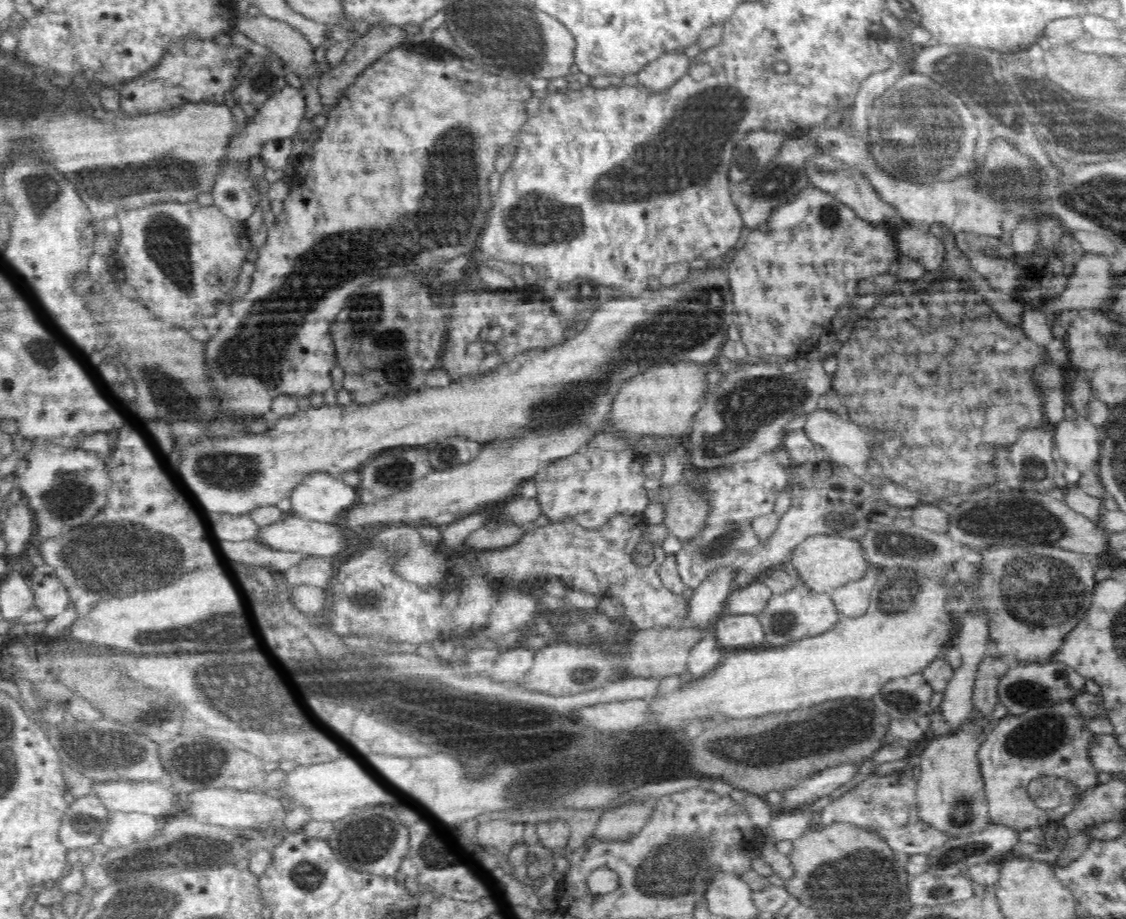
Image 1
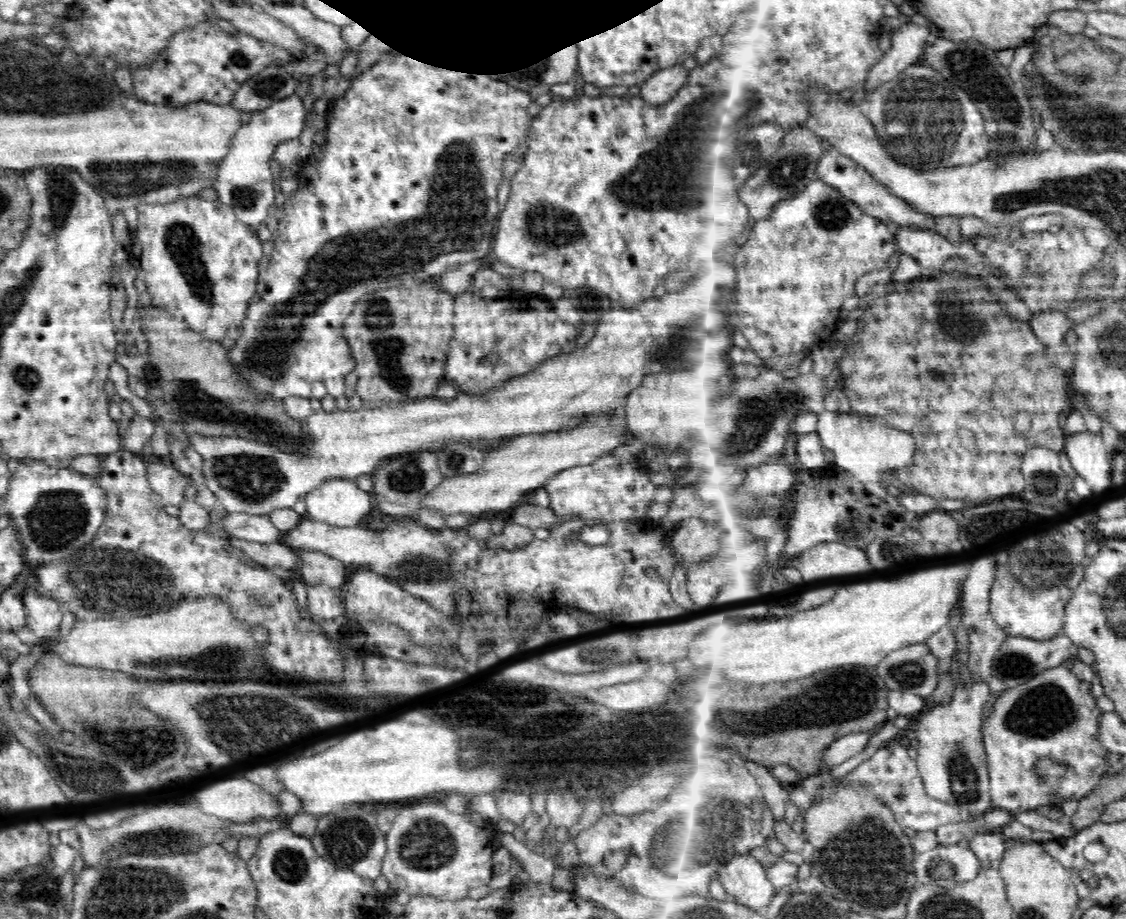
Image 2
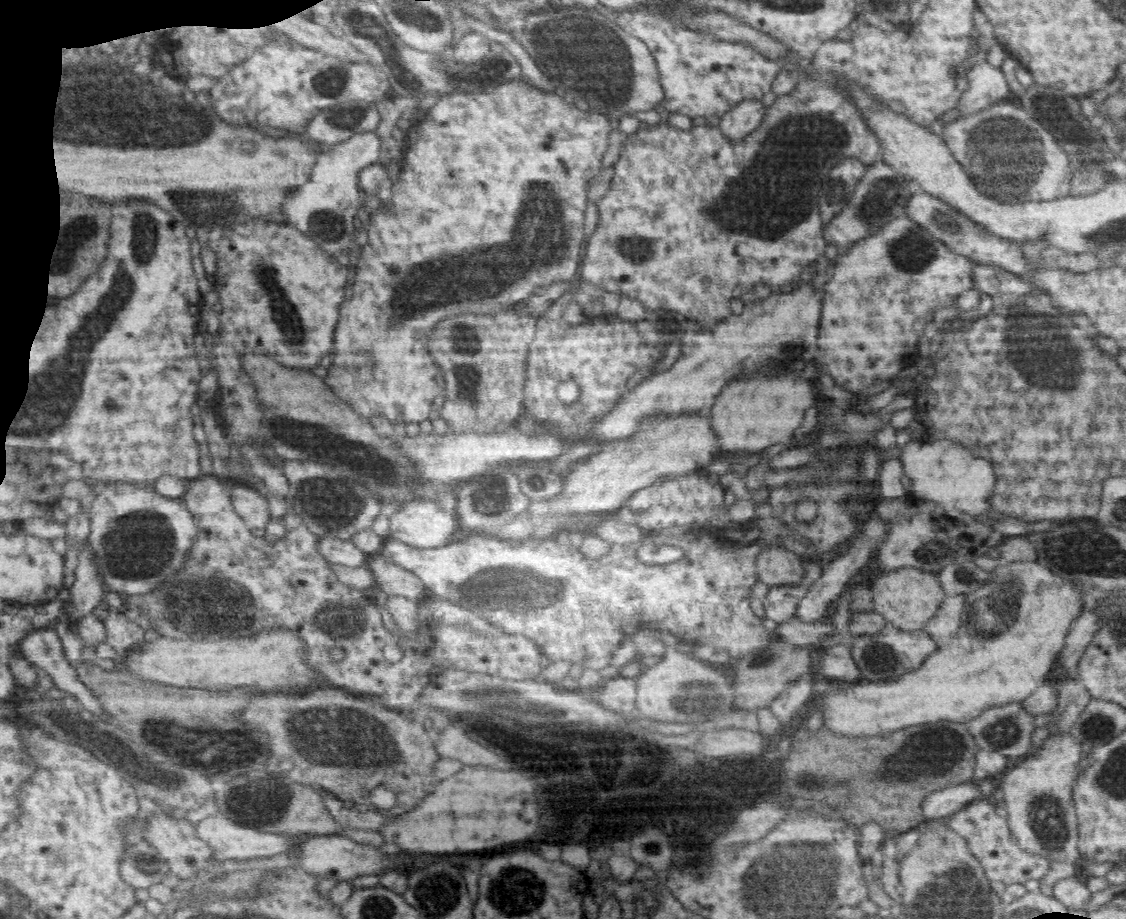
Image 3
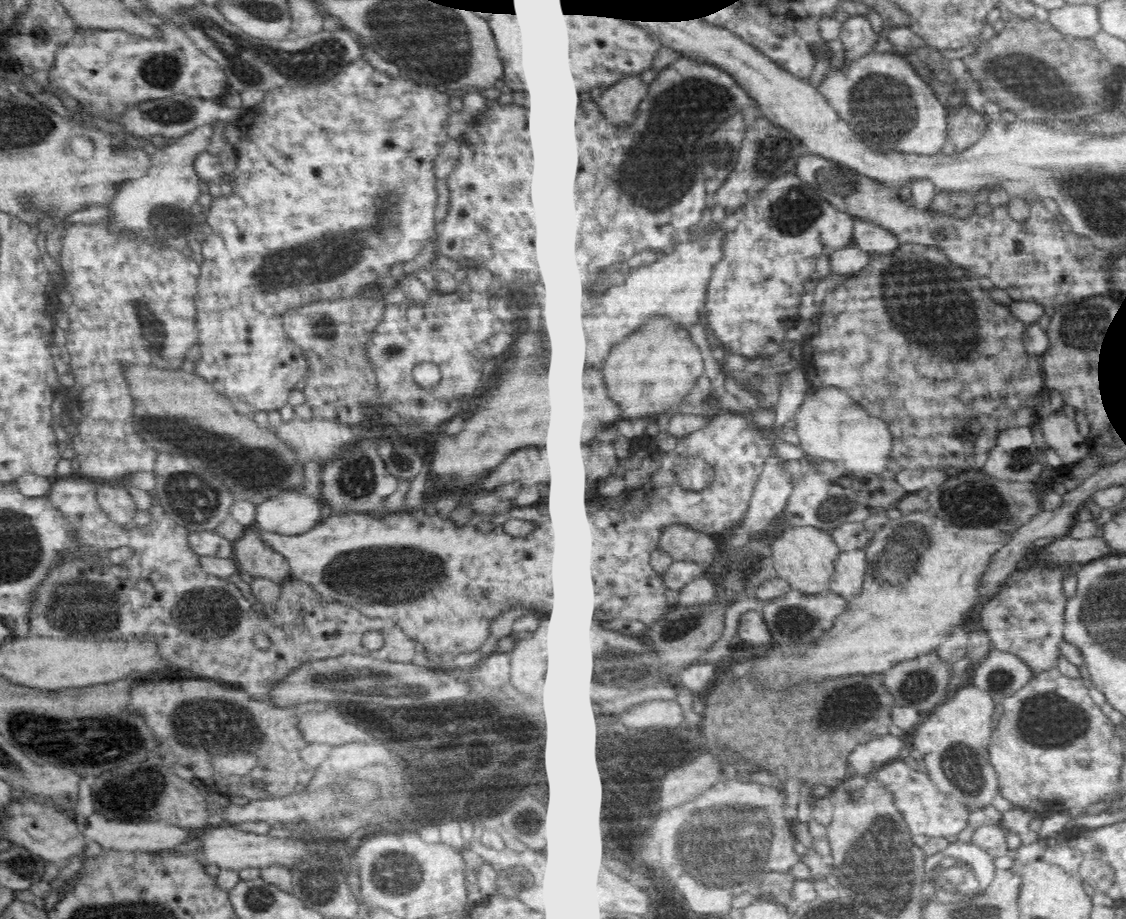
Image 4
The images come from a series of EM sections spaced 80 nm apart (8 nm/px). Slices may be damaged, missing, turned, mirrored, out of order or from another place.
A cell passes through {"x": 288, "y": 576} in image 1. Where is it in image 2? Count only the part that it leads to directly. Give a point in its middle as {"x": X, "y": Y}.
{"x": 318, "y": 568}

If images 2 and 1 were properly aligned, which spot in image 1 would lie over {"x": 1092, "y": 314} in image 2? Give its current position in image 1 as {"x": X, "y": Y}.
{"x": 1088, "y": 312}

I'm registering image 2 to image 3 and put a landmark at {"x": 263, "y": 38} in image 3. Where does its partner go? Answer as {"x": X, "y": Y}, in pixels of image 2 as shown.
{"x": 179, "y": 7}

